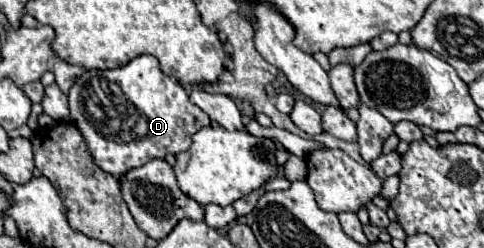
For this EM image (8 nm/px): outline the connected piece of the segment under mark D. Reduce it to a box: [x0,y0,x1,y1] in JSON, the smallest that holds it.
[69,55,209,177]

